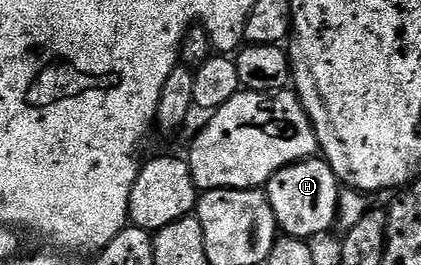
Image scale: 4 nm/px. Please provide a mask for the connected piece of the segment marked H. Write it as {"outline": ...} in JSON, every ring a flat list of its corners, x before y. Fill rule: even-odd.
{"outline":[[321,157,305,158,302,162,280,168,280,172,276,172,276,176,266,183,264,193,283,235,314,240,317,234,326,234,330,229,335,229,340,183,330,165]]}

